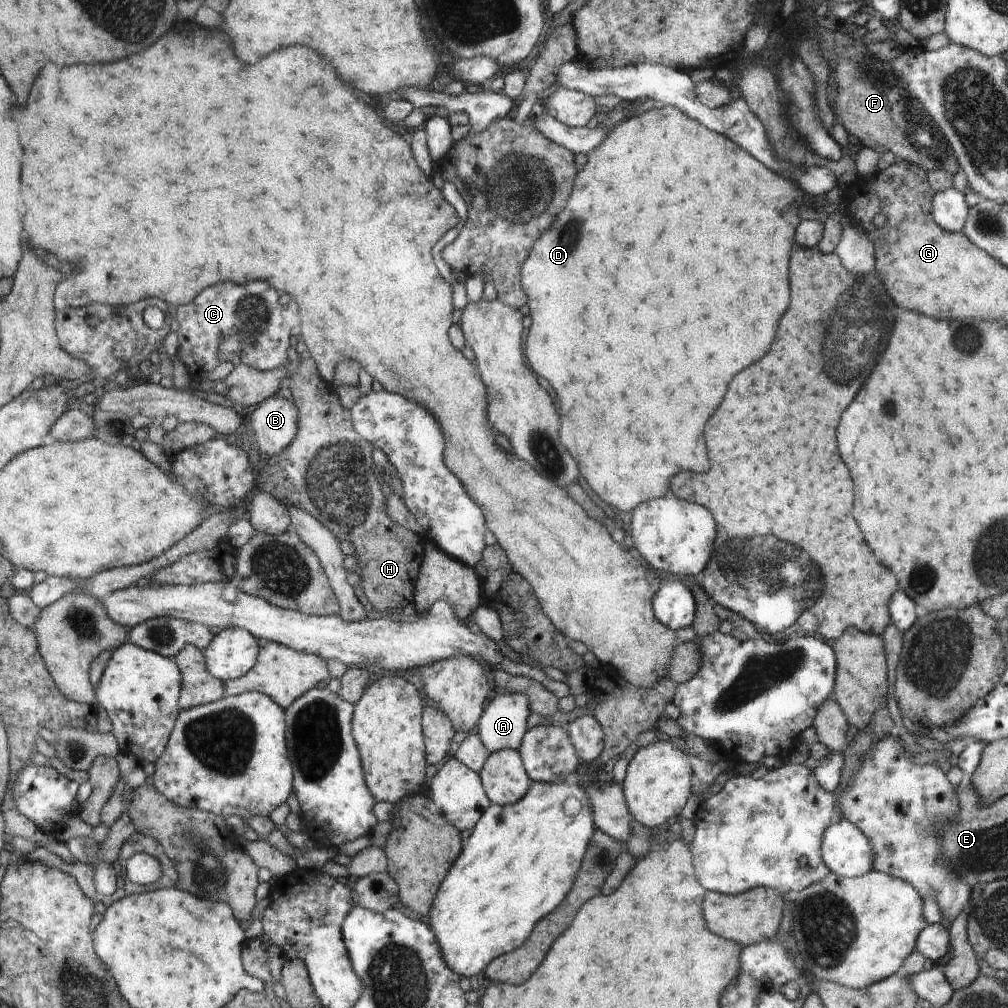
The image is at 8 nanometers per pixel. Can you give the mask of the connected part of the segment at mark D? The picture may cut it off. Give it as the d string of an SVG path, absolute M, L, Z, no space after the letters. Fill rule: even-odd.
M672 106L660 108L660 114L658 108L652 108L636 118L624 120L611 130L612 134L606 138L606 144L600 144L598 150L587 154L588 160L577 174L578 188L574 188L574 196L568 198L566 208L552 222L550 230L544 232L534 243L533 250L522 267L521 276L529 315L532 317L532 326L526 338L526 356L530 368L534 368L534 372L538 372L538 376L550 382L550 386L556 390L556 398L562 408L562 444L574 452L574 460L582 464L584 480L600 500L622 512L631 512L640 503L662 498L669 489L668 482L674 474L686 470L710 470L704 444L704 424L722 402L732 376L760 360L770 350L770 344L776 338L780 316L788 310L788 260L794 242L794 230L800 226L796 206L800 200L800 190L796 190L792 179L774 174L746 150L722 134L716 134L688 120L680 110ZM692 252L704 254L696 256ZM626 384L632 386L632 390L622 390Z

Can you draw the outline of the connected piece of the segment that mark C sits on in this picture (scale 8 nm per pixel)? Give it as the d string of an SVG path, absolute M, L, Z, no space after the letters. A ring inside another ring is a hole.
M234 282L228 284L218 284L214 288L208 288L206 292L202 292L202 296L198 296L193 303L182 305L178 311L179 328L179 348L178 355L188 365L191 370L191 376L194 379L212 380L212 382L220 382L226 380L236 370L236 364L230 360L222 360L220 358L220 346L226 338L238 336L240 344L242 344L242 352L240 352L239 362L250 368L256 368L260 371L270 371L276 368L287 368L288 366L288 340L290 340L290 328L284 326L282 320L282 308L278 304L278 292L274 292L274 288L268 282L250 282L250 284L242 284L236 286Z

